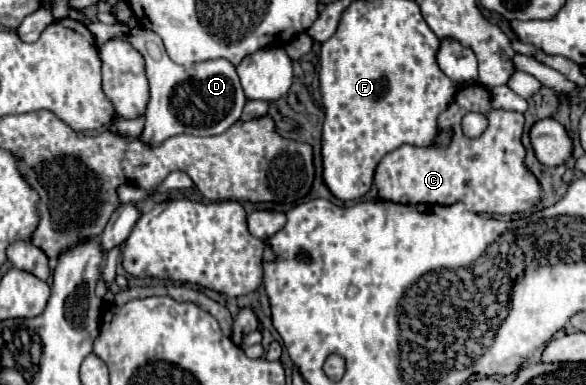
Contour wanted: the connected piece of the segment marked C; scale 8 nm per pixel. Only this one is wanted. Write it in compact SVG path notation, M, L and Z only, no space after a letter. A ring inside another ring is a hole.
M460 85L456 91L454 101L448 105L444 113L438 117L440 129L450 127L454 131L454 139L446 149L418 149L410 145L402 145L394 149L392 153L384 155L384 159L378 163L374 173L374 185L378 187L380 199L394 201L394 203L440 203L440 205L452 205L456 201L462 201L470 211L474 213L498 213L498 215L512 215L520 211L532 209L540 201L540 183L534 177L534 173L524 165L526 149L522 145L522 133L524 133L524 115L504 109L492 107L492 93L480 85ZM466 113L484 113L488 117L488 127L480 137L466 137L462 133L462 117Z

